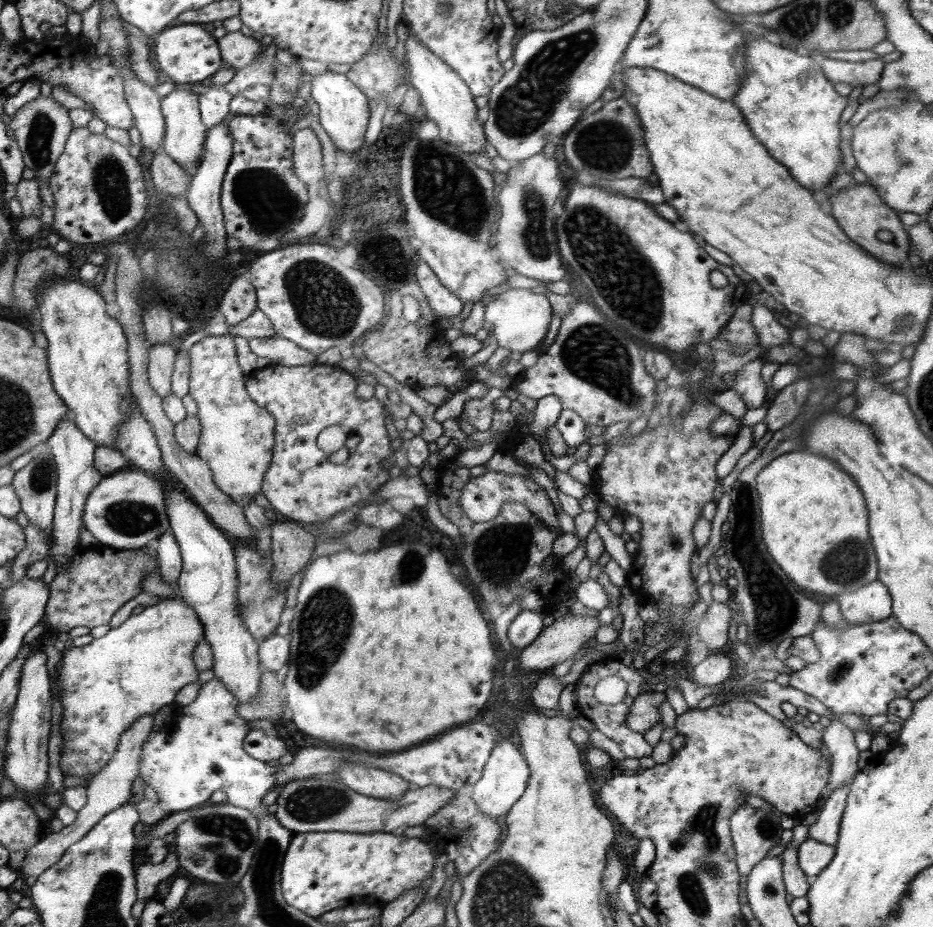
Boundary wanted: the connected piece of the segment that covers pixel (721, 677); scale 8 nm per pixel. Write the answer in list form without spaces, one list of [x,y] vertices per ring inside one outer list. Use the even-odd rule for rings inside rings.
[[[712,653],[694,668],[692,682],[698,686],[714,686],[725,682],[732,675],[732,660],[722,653]]]

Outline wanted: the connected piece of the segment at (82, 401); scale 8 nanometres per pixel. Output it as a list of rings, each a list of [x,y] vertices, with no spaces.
[[[80,281],[51,282],[45,286],[39,298],[40,328],[44,332],[48,347],[47,362],[54,391],[64,405],[68,407],[68,416],[78,430],[87,436],[96,446],[117,446],[119,426],[129,417],[128,392],[130,373],[128,354],[126,354],[126,336],[117,320],[111,318],[104,308],[97,288]]]

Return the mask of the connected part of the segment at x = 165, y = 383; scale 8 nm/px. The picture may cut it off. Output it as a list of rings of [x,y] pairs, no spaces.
[[[171,342],[156,344],[148,351],[148,382],[152,390],[160,396],[160,400],[166,400],[166,396],[172,394],[171,376],[176,362],[176,352]]]

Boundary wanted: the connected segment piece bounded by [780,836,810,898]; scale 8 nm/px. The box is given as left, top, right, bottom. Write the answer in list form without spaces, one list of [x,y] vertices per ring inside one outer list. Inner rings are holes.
[[[787,836],[783,843],[785,843],[786,849],[780,856],[780,860],[782,860],[785,891],[791,894],[793,898],[806,897],[810,886],[806,882],[806,876],[802,873],[799,866],[798,847],[792,846],[792,842]]]

